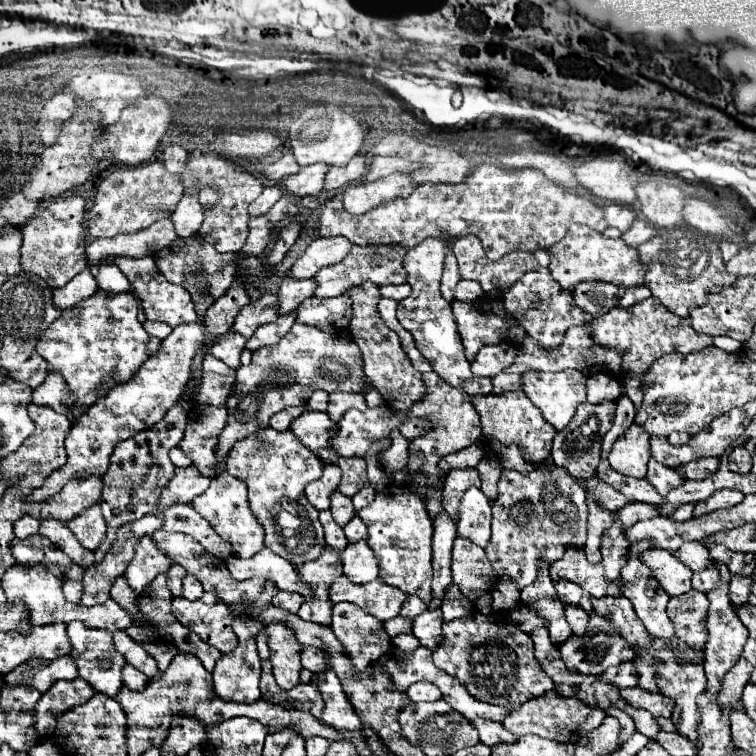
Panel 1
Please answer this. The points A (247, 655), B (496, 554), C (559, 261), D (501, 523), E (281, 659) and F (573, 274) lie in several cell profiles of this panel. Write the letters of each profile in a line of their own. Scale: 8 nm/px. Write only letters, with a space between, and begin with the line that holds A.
A
B D
C F
E

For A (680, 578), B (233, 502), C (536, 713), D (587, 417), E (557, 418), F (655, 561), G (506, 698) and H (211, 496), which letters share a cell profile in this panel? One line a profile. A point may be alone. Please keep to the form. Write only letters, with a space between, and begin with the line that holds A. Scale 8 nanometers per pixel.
A F
B H
C
D
E
G

